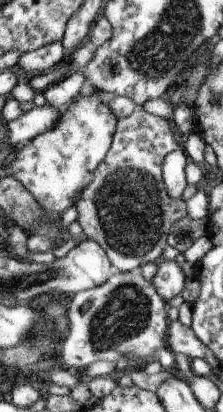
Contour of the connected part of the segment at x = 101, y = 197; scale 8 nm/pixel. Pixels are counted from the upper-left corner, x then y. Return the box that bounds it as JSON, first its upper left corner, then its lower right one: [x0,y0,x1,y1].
[75,105,189,273]

